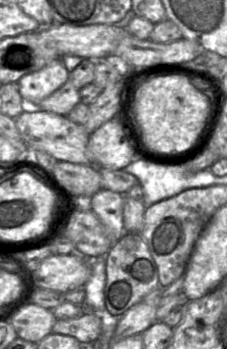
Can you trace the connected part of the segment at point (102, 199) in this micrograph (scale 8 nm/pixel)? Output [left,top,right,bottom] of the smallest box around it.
[89,189,126,243]

